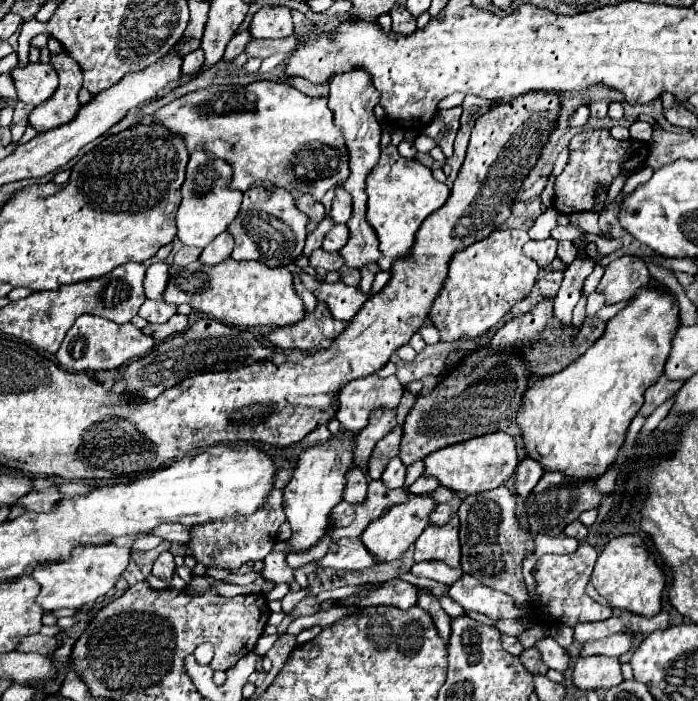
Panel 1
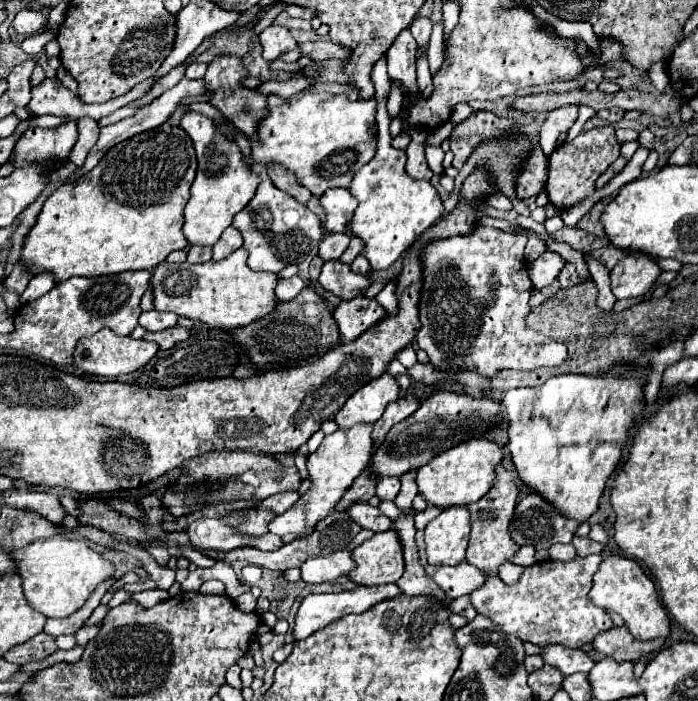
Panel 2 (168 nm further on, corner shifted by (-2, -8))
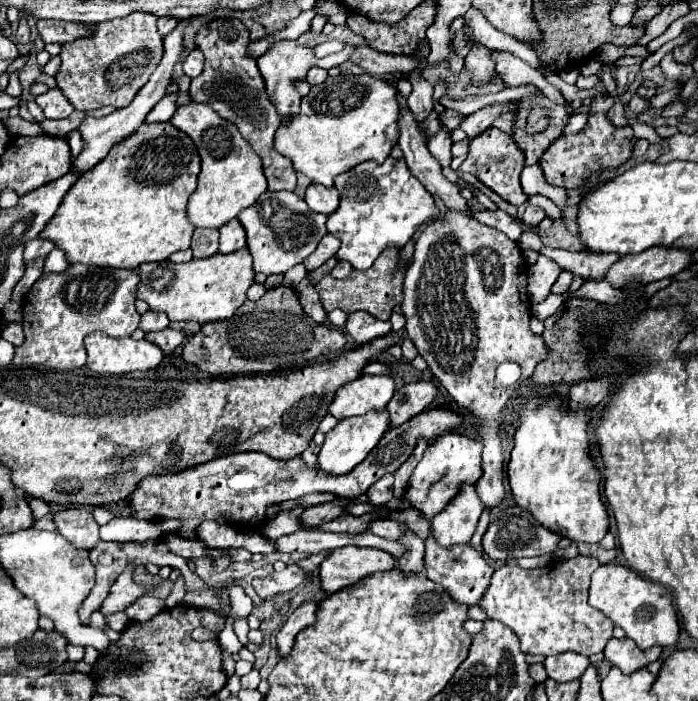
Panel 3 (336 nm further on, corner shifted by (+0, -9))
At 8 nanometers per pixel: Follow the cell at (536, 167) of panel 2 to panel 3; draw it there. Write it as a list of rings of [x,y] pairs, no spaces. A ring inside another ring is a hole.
[[[488,128],[486,132],[482,132],[480,136],[470,140],[470,152],[460,166],[460,172],[468,172],[468,174],[476,176],[482,184],[486,184],[490,190],[494,190],[506,202],[520,206],[528,200],[528,196],[522,192],[522,186],[520,186],[522,168],[524,168],[524,154],[518,150],[512,136],[504,134],[498,128]]]

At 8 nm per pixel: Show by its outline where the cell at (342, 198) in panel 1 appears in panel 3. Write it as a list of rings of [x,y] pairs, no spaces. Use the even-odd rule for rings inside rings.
[[[310,184],[306,188],[304,200],[314,212],[322,212],[322,214],[330,216],[338,208],[340,194],[334,188],[326,188],[326,186],[320,186],[320,184]]]

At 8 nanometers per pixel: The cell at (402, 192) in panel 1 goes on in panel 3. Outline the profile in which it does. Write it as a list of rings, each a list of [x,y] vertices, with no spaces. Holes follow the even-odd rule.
[[[372,160],[362,162],[358,166],[354,166],[352,170],[336,176],[334,188],[340,192],[340,206],[336,208],[336,212],[332,212],[328,216],[328,232],[336,238],[340,238],[340,250],[336,252],[338,260],[346,260],[352,264],[352,268],[356,270],[366,270],[368,266],[374,264],[374,260],[380,256],[380,252],[388,246],[388,244],[396,244],[398,248],[404,246],[414,232],[426,224],[436,220],[438,216],[438,208],[434,204],[432,194],[420,184],[420,180],[416,180],[412,176],[412,172],[408,170],[404,160],[386,160],[386,168],[382,164],[376,164]]]

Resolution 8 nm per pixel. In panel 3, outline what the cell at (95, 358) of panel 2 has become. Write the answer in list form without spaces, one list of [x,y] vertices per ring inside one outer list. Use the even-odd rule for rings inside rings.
[[[92,332],[86,338],[86,366],[99,375],[121,376],[156,368],[162,362],[162,350],[146,340],[134,344],[132,338],[112,338]]]

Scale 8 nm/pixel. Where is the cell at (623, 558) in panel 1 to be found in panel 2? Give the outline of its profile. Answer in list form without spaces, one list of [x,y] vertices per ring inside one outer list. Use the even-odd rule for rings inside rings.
[[[624,555],[606,557],[594,575],[594,585],[592,585],[590,597],[592,597],[594,605],[616,611],[626,621],[628,631],[636,639],[648,641],[648,639],[656,639],[656,637],[668,637],[668,633],[670,633],[670,619],[660,601],[656,585],[646,577],[642,567],[632,557],[624,557]]]

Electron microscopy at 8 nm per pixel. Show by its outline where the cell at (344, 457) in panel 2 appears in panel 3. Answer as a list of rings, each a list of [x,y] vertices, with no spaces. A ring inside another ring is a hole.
[[[376,410],[376,412],[368,412],[364,416],[354,416],[354,418],[348,418],[348,420],[340,420],[326,434],[324,446],[318,454],[318,466],[324,472],[334,474],[334,476],[348,474],[368,456],[368,452],[380,442],[380,438],[384,436],[386,430],[388,430],[388,410]]]

